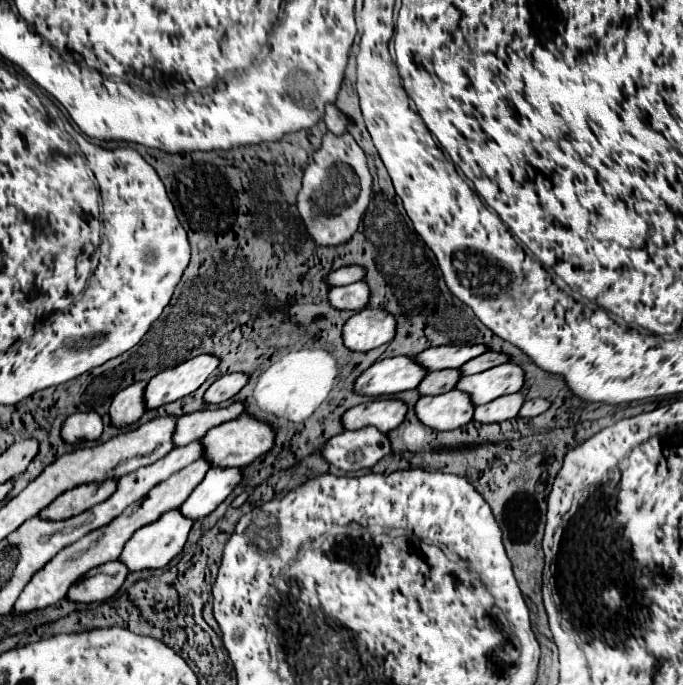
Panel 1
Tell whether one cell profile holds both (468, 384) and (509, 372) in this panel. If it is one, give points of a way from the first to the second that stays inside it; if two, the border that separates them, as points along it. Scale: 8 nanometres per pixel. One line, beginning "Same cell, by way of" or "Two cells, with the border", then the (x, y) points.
Same cell, by way of (488, 374)

